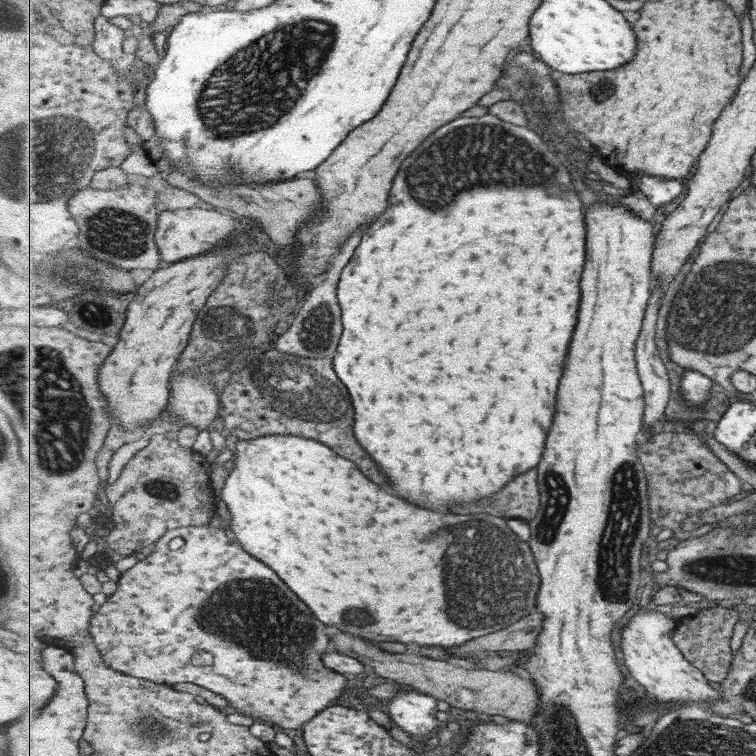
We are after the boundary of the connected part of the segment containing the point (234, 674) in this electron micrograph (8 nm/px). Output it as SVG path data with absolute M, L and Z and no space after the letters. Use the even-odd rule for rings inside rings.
M207 524L170 530L159 539L155 552L151 552L151 556L144 557L131 570L121 574L117 584L118 587L114 594L109 596L100 609L94 613L90 626L90 632L99 652L112 669L157 684L172 686L181 684L181 682L198 684L223 696L239 714L248 715L253 719L260 718L264 723L287 731L304 729L317 715L330 708L334 700L343 696L343 690L349 686L346 675L329 668L323 661L323 656L327 654L329 644L331 644L329 636L325 634L327 626L315 618L315 614L309 610L309 606L303 600L299 600L297 594L291 588L287 588L285 582L269 566L265 566L261 560L257 560L249 552L245 552L239 542L229 538L225 530L219 529L219 527L211 527Z

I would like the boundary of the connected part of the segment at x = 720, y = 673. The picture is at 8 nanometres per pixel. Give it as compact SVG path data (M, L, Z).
M711 607L700 610L691 616L677 619L676 630L673 638L682 649L682 653L692 665L701 669L711 682L723 682L729 676L733 662L733 650L731 650L731 636L735 624L744 615L740 608Z

